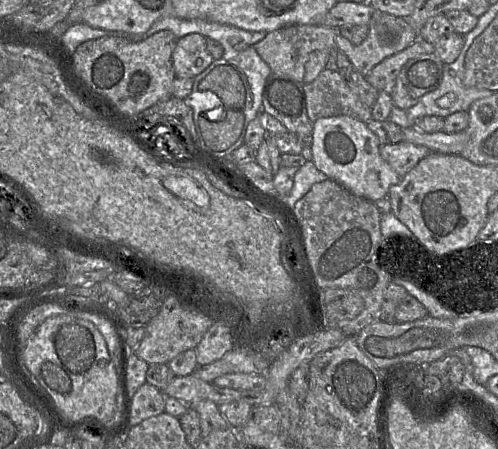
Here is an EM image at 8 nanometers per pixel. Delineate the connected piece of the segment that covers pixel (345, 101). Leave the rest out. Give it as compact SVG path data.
M325 68L310 83L304 83L306 108L309 119L315 122L319 118L347 115L365 123L372 119L372 108L365 105L351 90L337 70Z

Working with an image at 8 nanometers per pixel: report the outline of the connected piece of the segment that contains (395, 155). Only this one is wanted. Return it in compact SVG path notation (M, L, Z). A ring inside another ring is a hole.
M411 142L381 145L380 155L401 177L410 171L421 159L433 152L430 148Z

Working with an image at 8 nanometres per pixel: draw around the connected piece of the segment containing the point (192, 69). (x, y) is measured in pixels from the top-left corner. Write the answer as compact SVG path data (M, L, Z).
M198 33L179 38L172 53L172 64L177 78L194 78L213 61L214 58L206 47L206 37Z

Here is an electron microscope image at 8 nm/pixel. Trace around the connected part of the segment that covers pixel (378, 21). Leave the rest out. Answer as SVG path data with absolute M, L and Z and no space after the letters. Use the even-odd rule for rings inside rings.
M378 10L373 14L368 27L367 37L358 45L352 44L348 39L343 37L339 29L335 37L337 50L343 52L352 65L364 76L381 61L404 50L418 38L418 33L410 26L405 18Z

